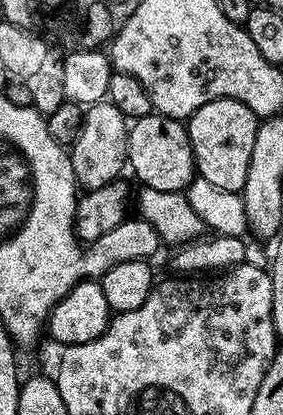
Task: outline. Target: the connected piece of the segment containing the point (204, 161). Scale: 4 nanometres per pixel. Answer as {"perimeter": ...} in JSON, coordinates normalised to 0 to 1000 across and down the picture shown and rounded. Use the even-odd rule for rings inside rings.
{"perimeter":[[[753,241],[675,275],[657,320],[686,364],[696,422],[777,458],[852,465],[876,439],[876,398],[890,390],[890,349],[905,345],[905,313],[919,282],[845,241]]]}

